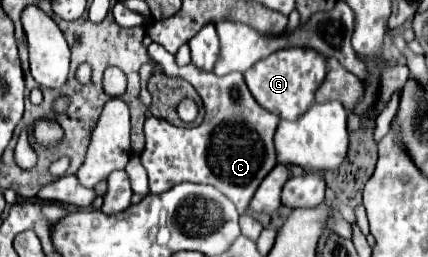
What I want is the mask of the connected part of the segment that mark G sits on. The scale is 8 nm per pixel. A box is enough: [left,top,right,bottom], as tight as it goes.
[245,46,327,120]

